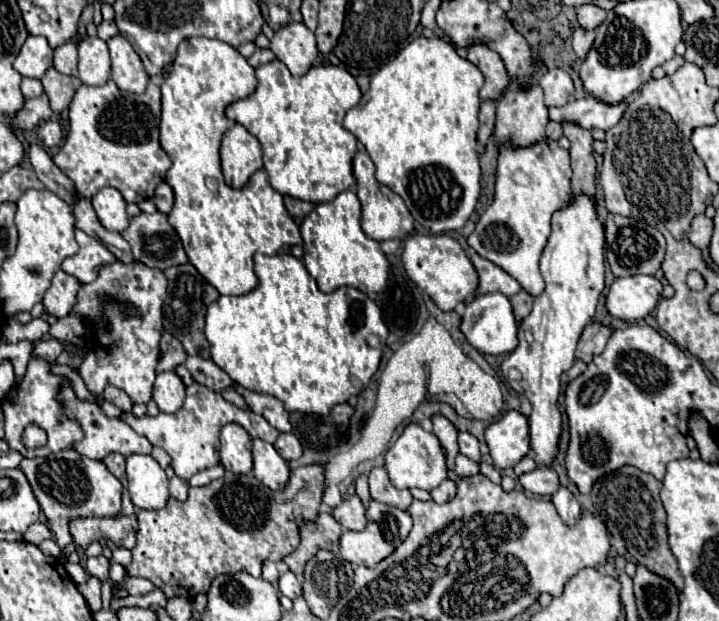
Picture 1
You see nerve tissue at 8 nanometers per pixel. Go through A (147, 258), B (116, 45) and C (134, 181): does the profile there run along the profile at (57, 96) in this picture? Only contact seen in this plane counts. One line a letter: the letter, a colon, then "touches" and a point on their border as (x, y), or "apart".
A: apart
B: apart
C: touches (73, 96)

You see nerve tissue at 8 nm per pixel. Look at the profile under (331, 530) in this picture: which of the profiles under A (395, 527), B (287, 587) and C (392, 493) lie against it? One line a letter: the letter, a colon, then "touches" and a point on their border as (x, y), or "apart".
A: touches (338, 541)
B: touches (295, 574)
C: apart

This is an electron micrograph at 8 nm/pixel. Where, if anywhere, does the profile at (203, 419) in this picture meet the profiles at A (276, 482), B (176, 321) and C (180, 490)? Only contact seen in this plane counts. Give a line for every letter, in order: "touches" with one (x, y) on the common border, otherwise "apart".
A: touches (263, 440)
B: apart
C: touches (181, 477)

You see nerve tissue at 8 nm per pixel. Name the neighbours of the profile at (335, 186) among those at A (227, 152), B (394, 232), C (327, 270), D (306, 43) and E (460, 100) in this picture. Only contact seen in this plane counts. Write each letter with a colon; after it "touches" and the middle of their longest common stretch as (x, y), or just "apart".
A: touches (255, 138)
B: touches (353, 167)
C: touches (335, 196)
D: touches (289, 70)
E: touches (343, 119)

